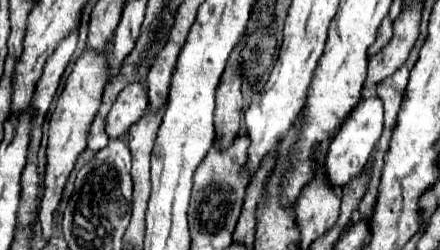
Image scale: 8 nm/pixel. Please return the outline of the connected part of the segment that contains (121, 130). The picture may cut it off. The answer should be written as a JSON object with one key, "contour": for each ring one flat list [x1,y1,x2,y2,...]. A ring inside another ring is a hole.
{"contour":[[136,82,136,84,128,84,128,88,124,88,118,98,114,100,108,118,106,118,106,132,110,138,120,138,128,132,128,128,132,124,136,124,136,120,140,120,146,112,148,100,146,100,146,92,144,88]]}

